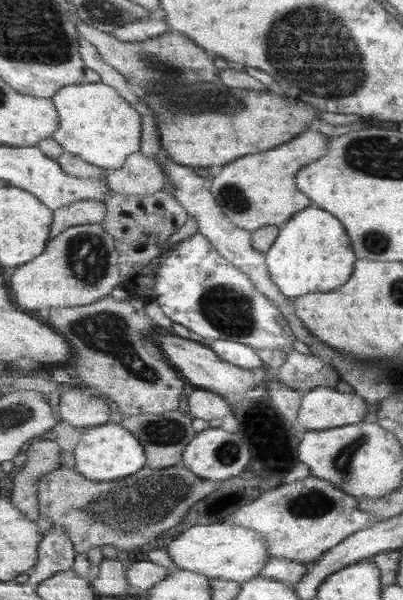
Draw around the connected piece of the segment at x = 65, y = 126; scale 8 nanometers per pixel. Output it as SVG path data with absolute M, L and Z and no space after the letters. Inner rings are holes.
M101 81L64 86L52 99L60 116L60 127L53 137L67 152L71 152L95 166L111 170L123 168L127 158L142 149L143 119L141 113L131 106L114 86Z

